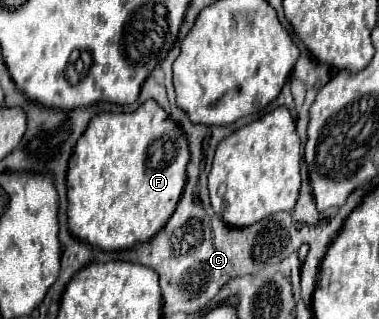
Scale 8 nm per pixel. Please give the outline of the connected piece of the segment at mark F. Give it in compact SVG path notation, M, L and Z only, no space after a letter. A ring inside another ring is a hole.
M154 99L142 103L132 113L98 113L94 117L94 121L90 121L86 133L82 133L82 137L78 139L78 143L74 147L74 153L70 157L70 165L68 165L66 183L68 183L68 227L70 227L70 231L80 241L86 241L86 243L90 243L94 247L100 247L102 251L130 249L136 243L150 241L166 225L166 221L172 217L172 213L174 213L174 209L176 209L176 205L180 201L180 195L182 195L184 185L186 185L186 167L188 167L188 163L190 163L190 149L188 149L186 133L168 117L168 113Z

